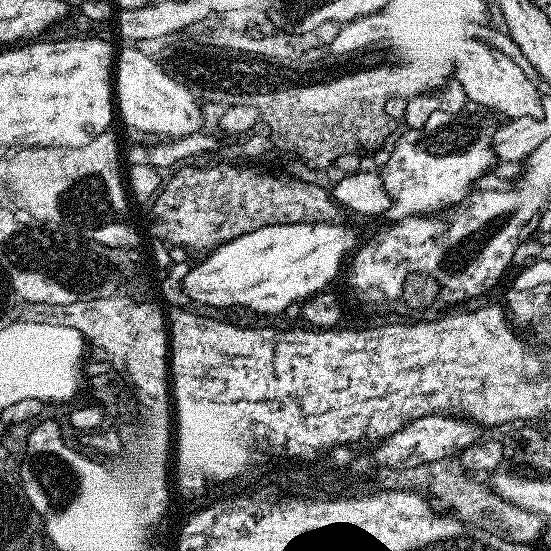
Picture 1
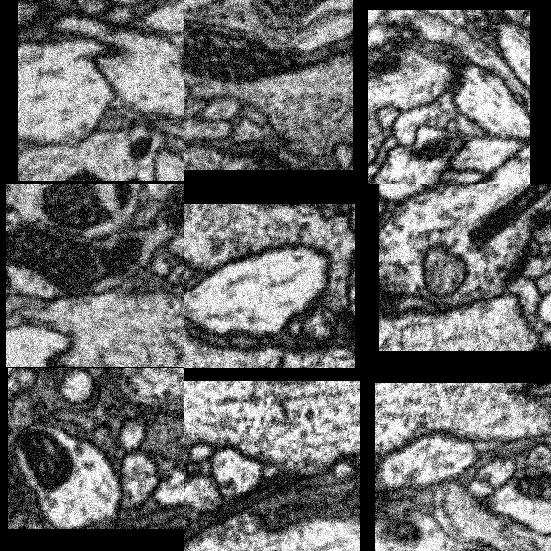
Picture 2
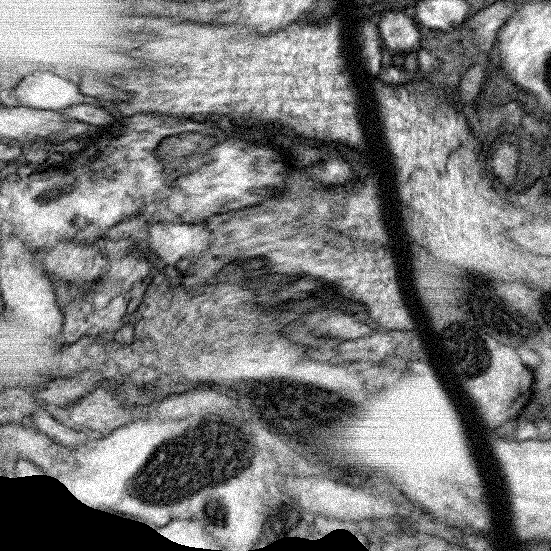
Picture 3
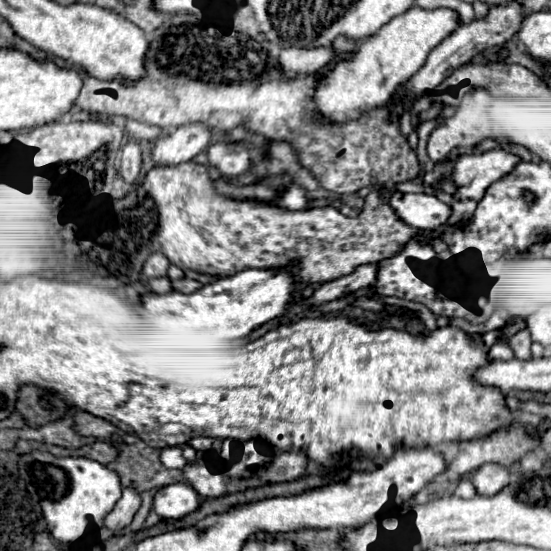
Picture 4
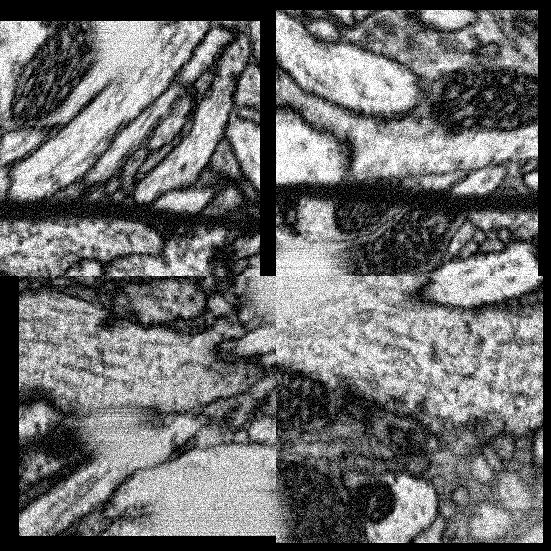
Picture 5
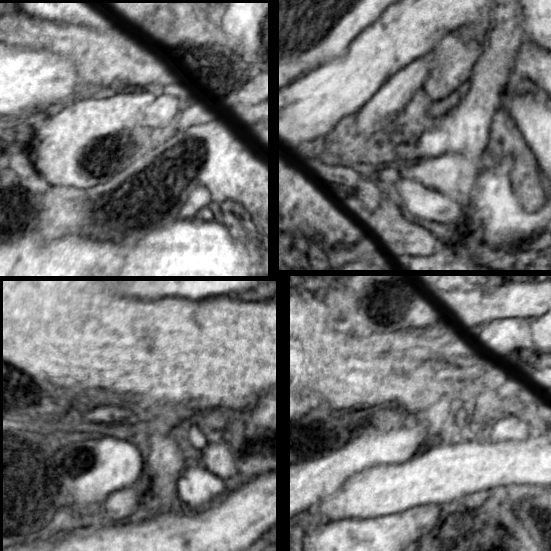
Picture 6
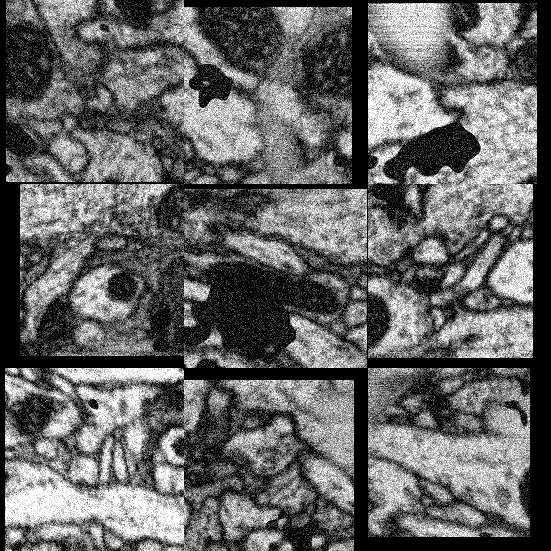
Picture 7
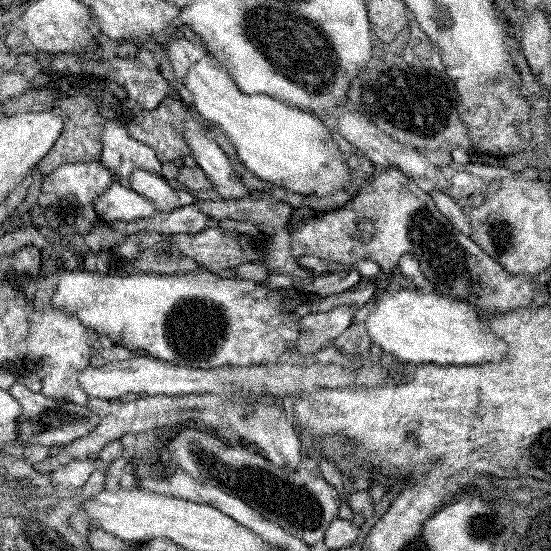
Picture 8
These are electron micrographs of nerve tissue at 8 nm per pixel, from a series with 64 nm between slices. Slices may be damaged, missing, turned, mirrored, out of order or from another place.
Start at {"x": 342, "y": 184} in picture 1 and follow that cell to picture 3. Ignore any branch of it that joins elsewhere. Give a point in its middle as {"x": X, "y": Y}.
{"x": 181, "y": 245}

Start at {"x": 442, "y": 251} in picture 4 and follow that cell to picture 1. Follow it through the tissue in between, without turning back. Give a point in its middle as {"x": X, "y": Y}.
{"x": 420, "y": 292}

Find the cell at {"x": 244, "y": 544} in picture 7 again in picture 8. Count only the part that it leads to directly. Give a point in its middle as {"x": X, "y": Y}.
{"x": 161, "y": 196}

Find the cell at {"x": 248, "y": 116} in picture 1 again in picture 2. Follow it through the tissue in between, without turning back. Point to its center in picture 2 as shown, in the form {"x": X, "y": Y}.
{"x": 226, "y": 109}

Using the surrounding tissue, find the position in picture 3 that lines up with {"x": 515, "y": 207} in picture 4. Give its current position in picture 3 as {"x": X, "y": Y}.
{"x": 84, "y": 209}

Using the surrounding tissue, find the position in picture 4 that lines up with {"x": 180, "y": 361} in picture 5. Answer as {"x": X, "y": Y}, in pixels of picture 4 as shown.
{"x": 402, "y": 375}

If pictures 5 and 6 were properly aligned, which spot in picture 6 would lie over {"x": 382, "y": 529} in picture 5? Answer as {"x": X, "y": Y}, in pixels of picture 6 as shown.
{"x": 79, "y": 485}

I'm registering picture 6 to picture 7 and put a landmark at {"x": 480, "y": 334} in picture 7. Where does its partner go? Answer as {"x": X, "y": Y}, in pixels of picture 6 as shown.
{"x": 254, "y": 324}

